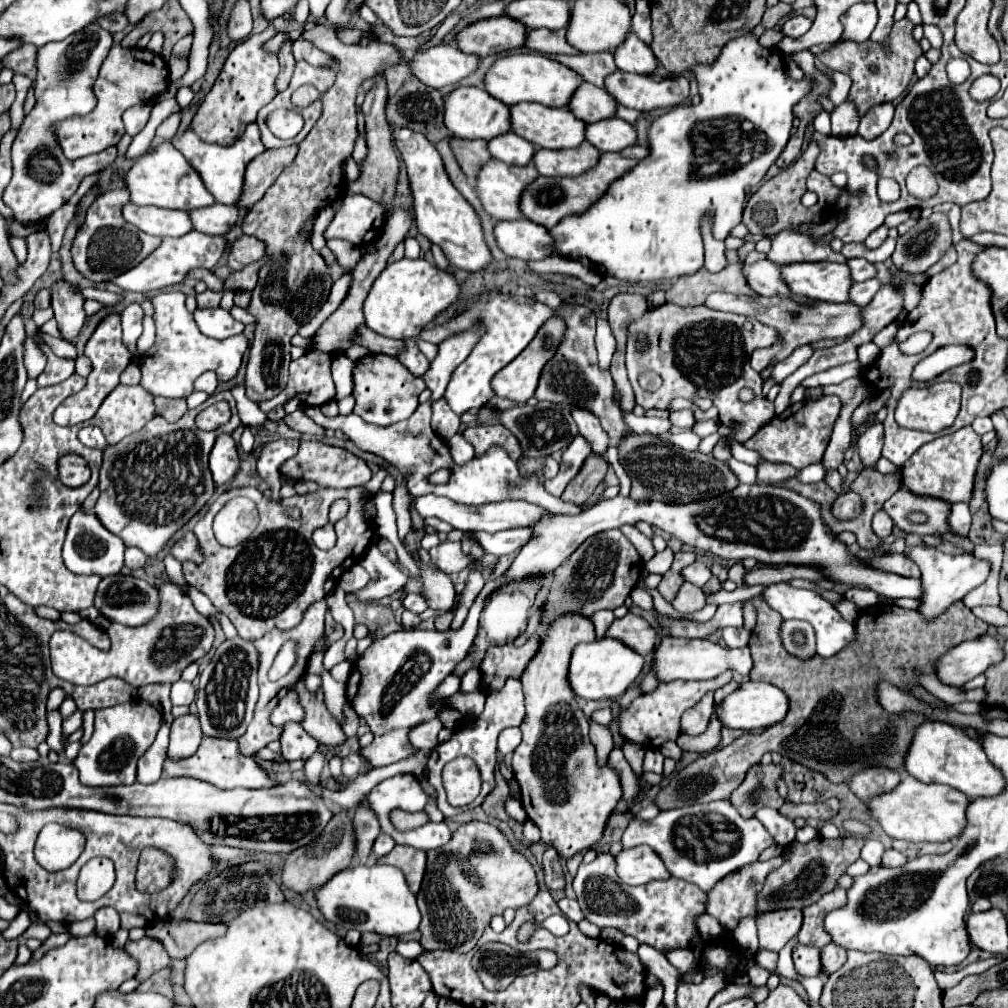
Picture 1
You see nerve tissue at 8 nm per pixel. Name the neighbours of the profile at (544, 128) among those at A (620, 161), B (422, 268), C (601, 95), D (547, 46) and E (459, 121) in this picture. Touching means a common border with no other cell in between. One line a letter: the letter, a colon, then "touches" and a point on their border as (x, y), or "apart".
A: apart
B: apart
C: touches (576, 116)
D: apart
E: touches (510, 118)

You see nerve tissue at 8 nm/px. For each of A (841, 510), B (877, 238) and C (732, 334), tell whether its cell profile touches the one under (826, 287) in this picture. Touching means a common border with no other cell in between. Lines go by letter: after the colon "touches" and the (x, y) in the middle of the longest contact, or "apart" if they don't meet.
A: apart
B: apart
C: apart

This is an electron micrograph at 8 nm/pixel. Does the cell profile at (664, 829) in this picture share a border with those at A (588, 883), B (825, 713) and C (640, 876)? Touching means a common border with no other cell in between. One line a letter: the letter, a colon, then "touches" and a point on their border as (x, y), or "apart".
A: touches (689, 882)
B: touches (696, 803)
C: touches (656, 854)

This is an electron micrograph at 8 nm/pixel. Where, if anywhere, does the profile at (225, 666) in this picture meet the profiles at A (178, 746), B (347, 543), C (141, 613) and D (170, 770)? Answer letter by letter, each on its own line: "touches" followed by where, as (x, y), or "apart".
A: touches (199, 725)
B: touches (245, 638)
C: apart
D: touches (220, 738)

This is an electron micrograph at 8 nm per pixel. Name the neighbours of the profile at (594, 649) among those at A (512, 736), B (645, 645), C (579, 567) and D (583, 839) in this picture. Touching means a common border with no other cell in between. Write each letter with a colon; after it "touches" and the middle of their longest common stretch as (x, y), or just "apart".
A: apart
B: touches (626, 644)
C: apart
D: touches (568, 666)

